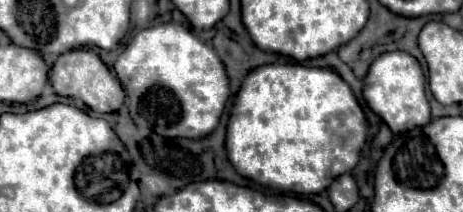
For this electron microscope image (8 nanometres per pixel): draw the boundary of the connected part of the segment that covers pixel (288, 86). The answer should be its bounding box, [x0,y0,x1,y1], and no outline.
[225,63,365,194]

